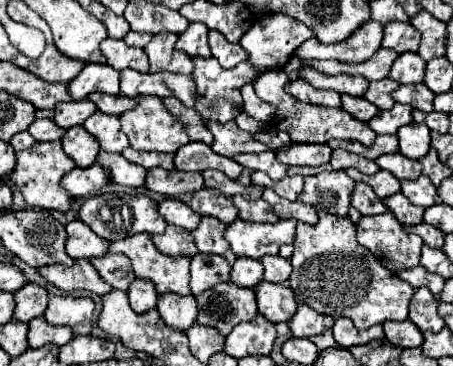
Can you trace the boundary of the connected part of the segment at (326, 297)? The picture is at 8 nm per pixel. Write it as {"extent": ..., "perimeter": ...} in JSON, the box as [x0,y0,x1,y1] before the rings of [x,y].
{"extent":[289,213,413,329],"perimeter":[[[319,213],[317,225],[305,225],[297,223],[297,235],[295,235],[295,251],[291,257],[293,273],[289,277],[289,285],[297,295],[297,301],[309,305],[317,313],[331,315],[333,319],[347,317],[355,323],[357,329],[369,329],[377,323],[385,321],[405,321],[409,311],[409,301],[413,297],[413,287],[405,281],[401,281],[395,273],[385,269],[369,249],[359,245],[355,237],[355,225],[349,217],[333,217],[329,213]]]}

